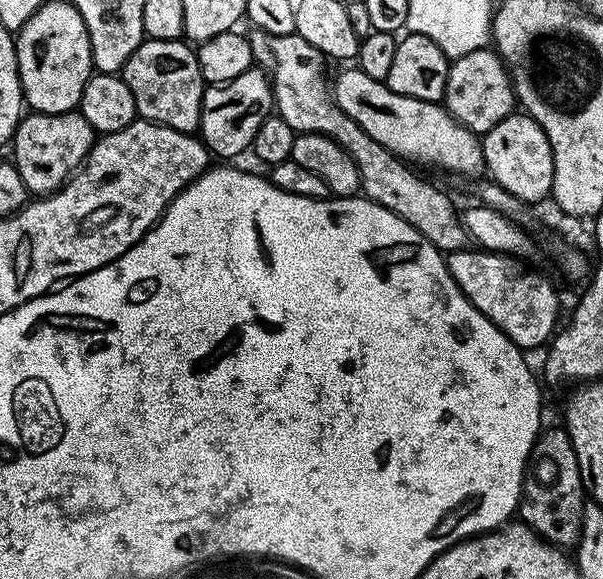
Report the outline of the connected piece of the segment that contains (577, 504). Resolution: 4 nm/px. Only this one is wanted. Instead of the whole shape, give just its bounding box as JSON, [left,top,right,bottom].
[519,428,587,548]

